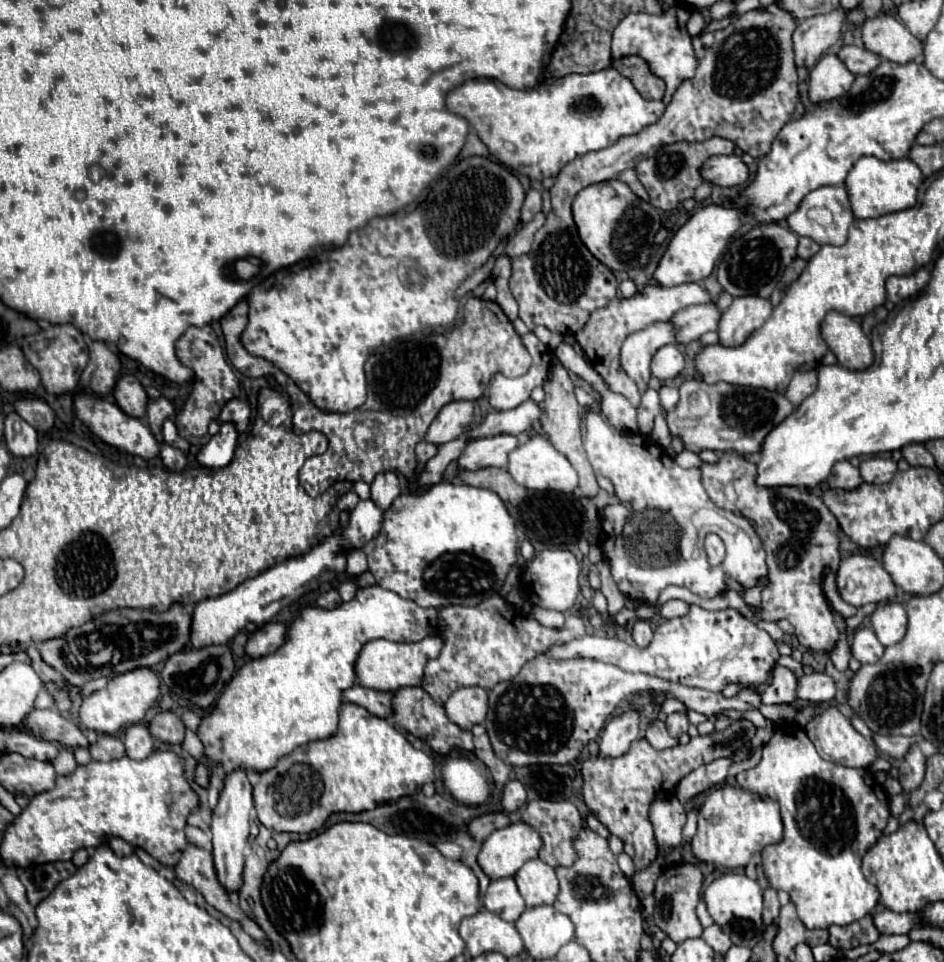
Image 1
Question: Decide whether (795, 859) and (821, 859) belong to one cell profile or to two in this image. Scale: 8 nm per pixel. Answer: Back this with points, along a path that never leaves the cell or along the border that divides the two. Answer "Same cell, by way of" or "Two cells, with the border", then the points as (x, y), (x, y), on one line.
Same cell, by way of (808, 860)

